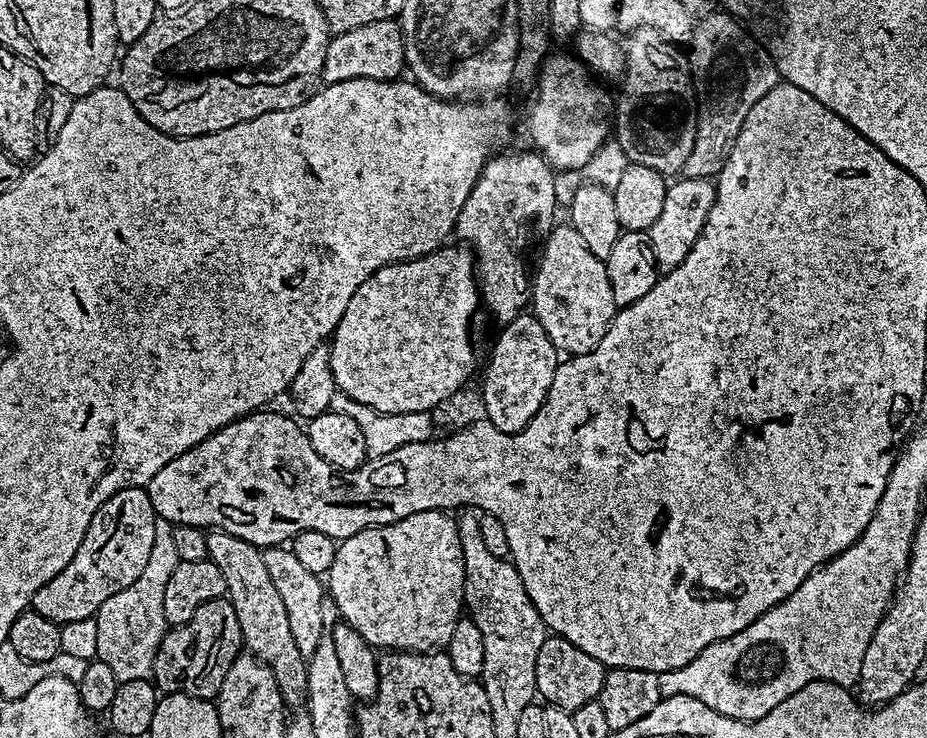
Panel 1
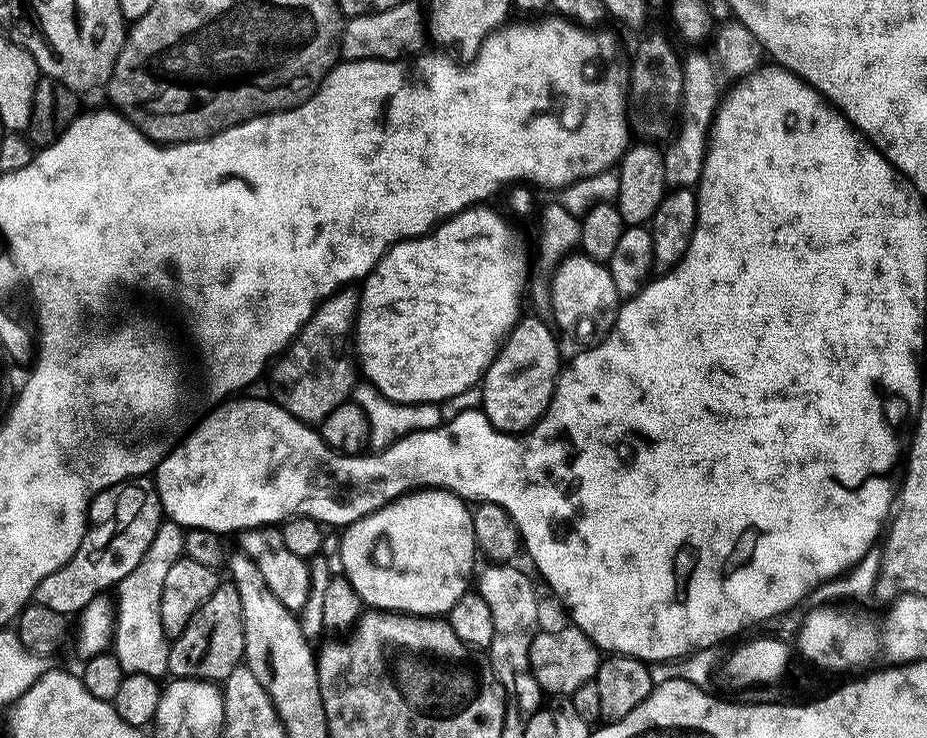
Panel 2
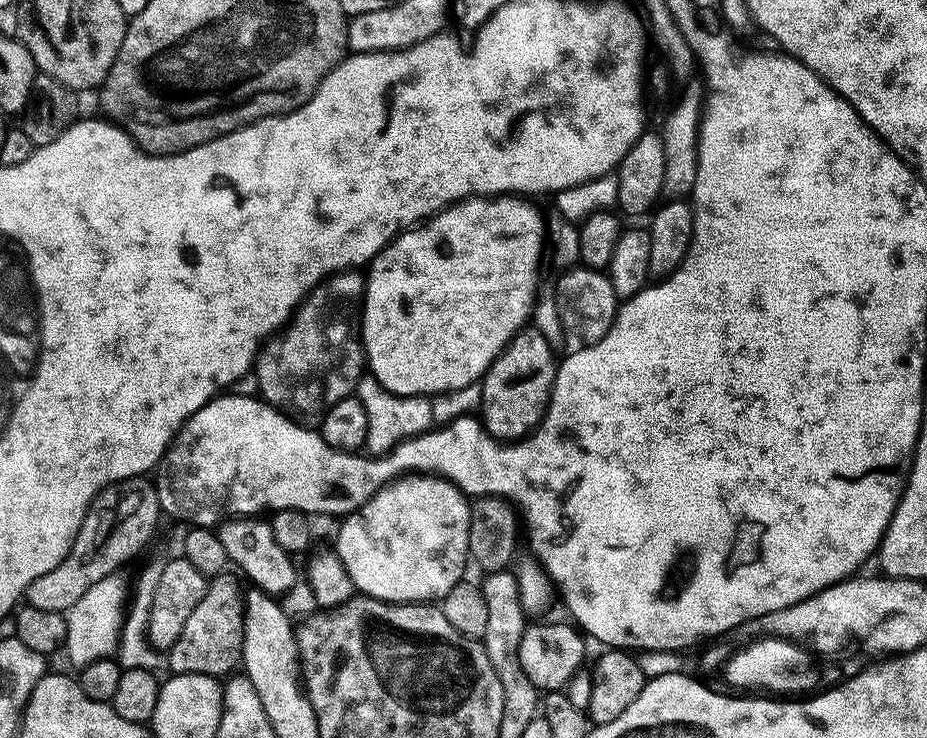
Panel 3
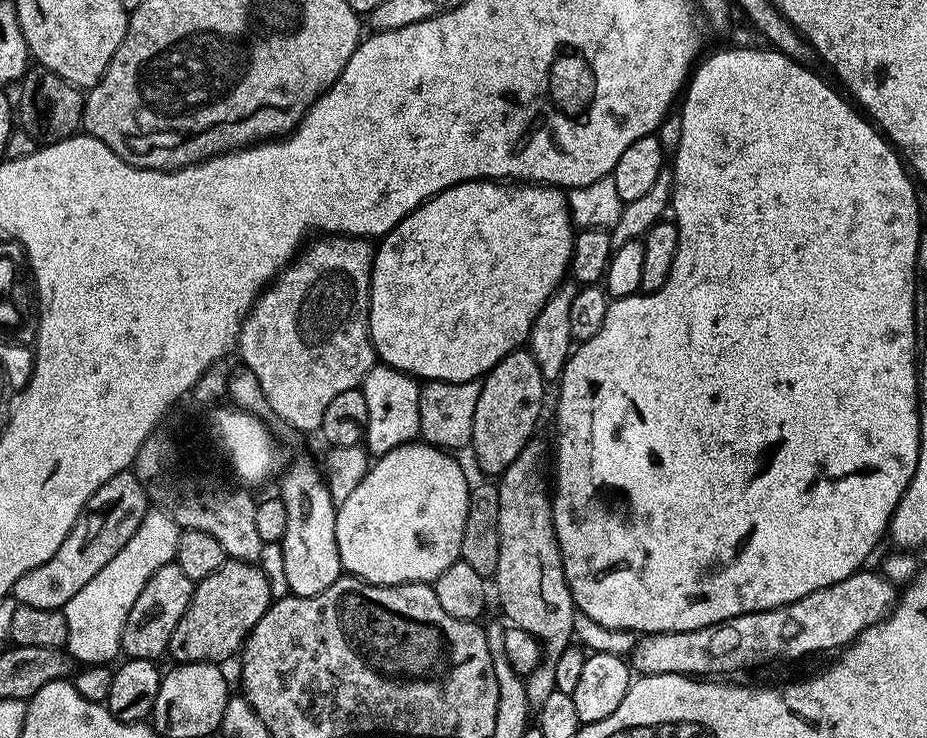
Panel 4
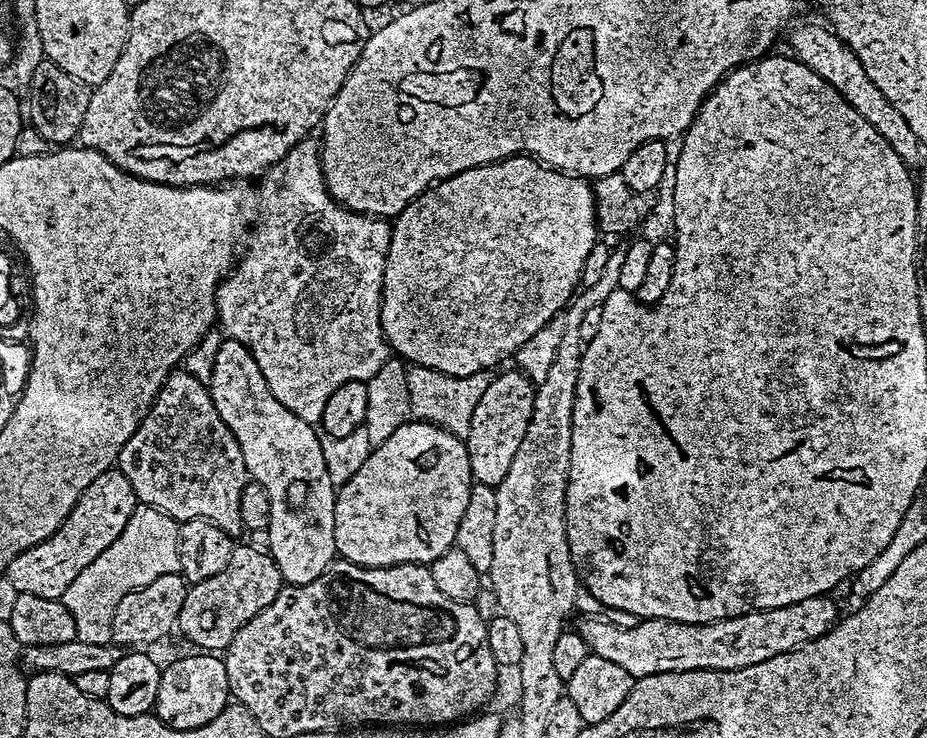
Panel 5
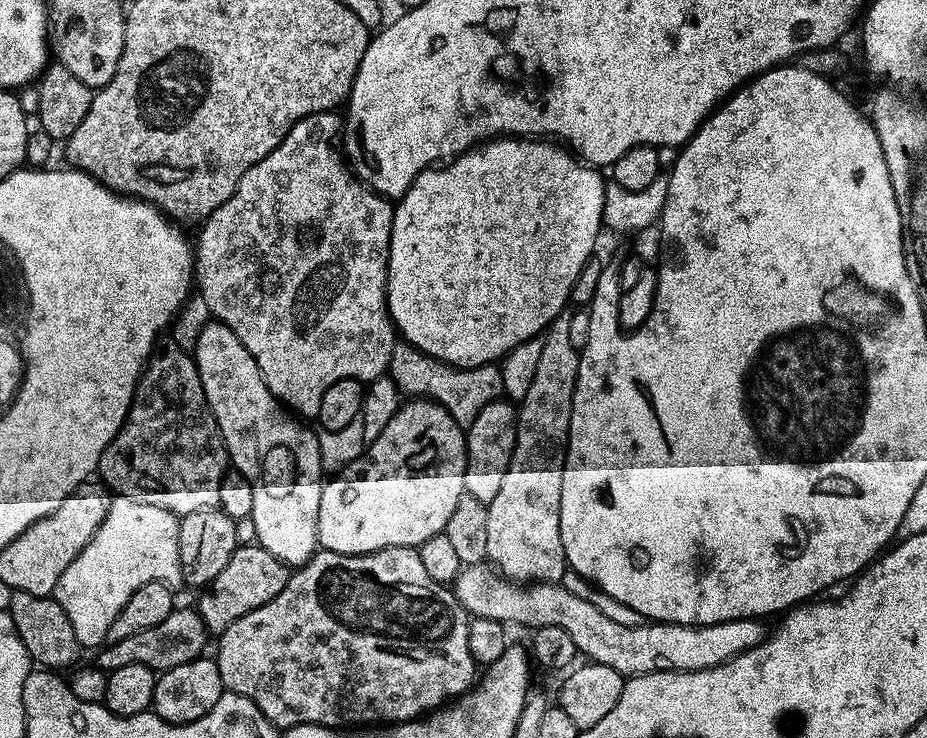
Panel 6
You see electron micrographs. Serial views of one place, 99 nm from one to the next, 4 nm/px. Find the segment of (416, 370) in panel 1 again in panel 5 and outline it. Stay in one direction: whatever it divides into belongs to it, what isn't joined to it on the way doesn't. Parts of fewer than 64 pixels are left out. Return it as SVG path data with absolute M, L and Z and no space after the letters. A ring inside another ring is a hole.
M525 154L522 156L507 156L504 160L499 160L493 164L483 164L477 168L470 170L462 170L458 174L454 174L450 178L440 180L438 183L431 185L416 200L411 200L406 207L395 217L394 223L391 225L392 237L390 238L390 246L388 247L388 257L384 259L384 286L380 290L380 326L384 331L384 338L388 342L388 347L393 353L396 352L400 356L405 356L409 361L409 365L420 365L430 370L438 371L442 375L448 376L464 376L470 374L478 374L484 369L495 369L495 364L500 364L504 359L515 357L517 350L522 346L522 342L533 335L538 334L538 330L542 330L542 326L553 323L561 315L565 309L565 305L572 299L580 284L580 275L582 274L582 266L584 259L590 254L590 250L598 243L598 229L595 214L595 200L593 197L593 185L587 179L579 176L568 176L564 172L556 172L552 168L546 168L538 160L533 160L531 156Z

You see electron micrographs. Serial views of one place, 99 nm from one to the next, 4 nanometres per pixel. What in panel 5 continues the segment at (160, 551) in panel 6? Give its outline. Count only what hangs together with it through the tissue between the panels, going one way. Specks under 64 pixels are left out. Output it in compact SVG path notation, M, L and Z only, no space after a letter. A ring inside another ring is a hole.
M134 518L118 534L118 538L66 590L62 601L64 609L72 615L76 627L76 640L86 644L107 644L112 638L114 610L126 594L154 582L158 578L175 573L178 569L178 554L175 543L160 544L156 528L148 520Z

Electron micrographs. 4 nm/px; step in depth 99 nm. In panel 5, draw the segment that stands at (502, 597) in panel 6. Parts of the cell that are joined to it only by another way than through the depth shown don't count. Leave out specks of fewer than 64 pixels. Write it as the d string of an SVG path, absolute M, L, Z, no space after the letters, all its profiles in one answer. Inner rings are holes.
M739 616L709 624L679 624L673 620L640 620L629 624L632 624L629 628L619 628L618 625L607 624L604 620L584 620L578 628L578 635L591 655L612 662L631 676L633 681L658 674L733 672L736 668L758 666L758 662L766 662L778 654L786 654L800 644L828 632L833 626L828 620L742 620Z

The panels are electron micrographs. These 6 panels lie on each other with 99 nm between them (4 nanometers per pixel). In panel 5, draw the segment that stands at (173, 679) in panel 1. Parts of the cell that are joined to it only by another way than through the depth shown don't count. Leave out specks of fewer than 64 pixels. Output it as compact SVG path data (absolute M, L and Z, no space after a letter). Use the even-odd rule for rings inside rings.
M233 547L230 562L226 562L226 567L219 574L189 587L182 602L182 610L178 610L175 631L181 632L196 647L193 649L201 653L223 653L234 634L238 634L238 630L242 630L242 626L246 626L250 618L262 614L262 610L266 610L266 606L270 606L270 602L278 598L280 589L285 584L267 551Z

